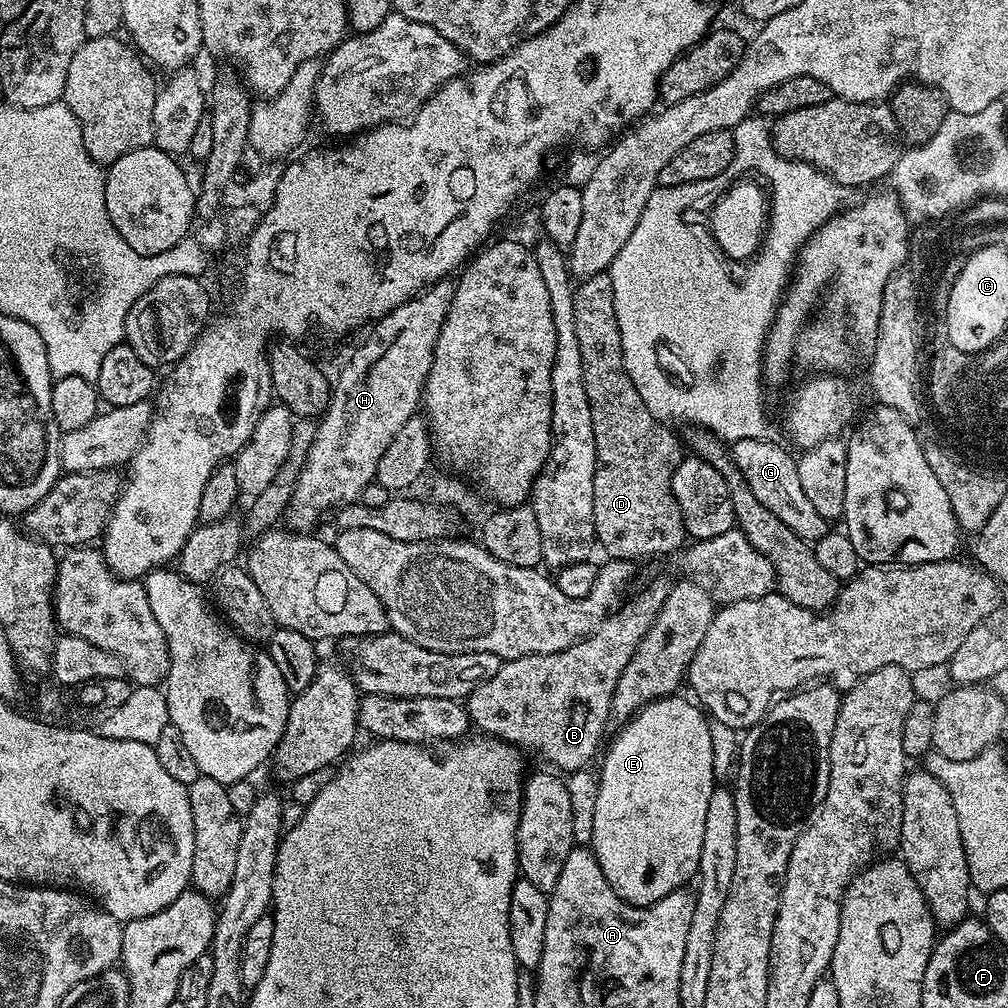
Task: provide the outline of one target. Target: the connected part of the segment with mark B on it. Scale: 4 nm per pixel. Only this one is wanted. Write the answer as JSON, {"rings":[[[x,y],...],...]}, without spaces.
{"rings":[[[656,576],[653,580],[646,581],[636,593],[633,591],[608,615],[585,640],[570,645],[565,652],[551,652],[545,656],[530,654],[503,661],[498,674],[479,684],[466,698],[469,721],[475,727],[477,724],[480,727],[477,729],[481,733],[503,740],[505,744],[514,744],[521,750],[529,748],[530,751],[537,752],[542,759],[549,760],[553,764],[549,764],[553,769],[561,773],[571,774],[579,772],[580,769],[587,769],[590,765],[588,763],[595,758],[596,751],[598,756],[605,743],[604,727],[610,724],[614,686],[618,686],[618,678],[622,678],[626,662],[634,658],[638,642],[642,642],[646,630],[650,630],[650,626],[658,618],[662,602],[666,602],[668,597],[669,587],[670,580],[664,576]]]}

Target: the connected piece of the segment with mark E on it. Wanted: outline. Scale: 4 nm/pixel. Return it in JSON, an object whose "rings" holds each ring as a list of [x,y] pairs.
{"rings":[[[680,694],[664,696],[660,700],[655,700],[653,704],[647,704],[641,712],[627,721],[621,727],[624,729],[617,734],[616,741],[612,745],[610,745],[611,743],[607,745],[607,748],[609,747],[608,753],[606,753],[607,748],[603,753],[603,756],[605,755],[604,765],[601,766],[600,772],[598,771],[599,784],[597,786],[597,801],[594,805],[593,834],[590,847],[596,856],[602,874],[606,874],[606,882],[610,882],[610,890],[614,890],[614,894],[627,904],[633,904],[639,908],[645,908],[666,898],[666,894],[685,887],[689,883],[687,880],[691,881],[697,875],[698,858],[702,854],[702,826],[706,826],[706,805],[710,802],[712,789],[718,784],[714,770],[714,755],[711,749],[709,717],[691,699],[688,699],[689,701],[683,700],[682,697],[683,695]]]}

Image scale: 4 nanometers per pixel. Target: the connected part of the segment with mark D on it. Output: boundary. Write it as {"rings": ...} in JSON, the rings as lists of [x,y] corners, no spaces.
{"rings":[[[607,271],[596,273],[593,276],[585,276],[575,285],[574,291],[574,318],[578,330],[578,346],[582,346],[582,374],[586,382],[586,394],[590,398],[590,414],[594,418],[594,446],[596,447],[596,473],[594,474],[594,522],[596,523],[596,539],[599,547],[608,551],[607,555],[614,560],[630,560],[639,562],[643,556],[664,556],[667,552],[679,553],[686,544],[686,533],[684,531],[684,515],[678,506],[678,502],[672,493],[672,479],[674,470],[680,465],[682,459],[682,440],[668,429],[665,421],[658,420],[656,415],[649,410],[646,402],[642,402],[642,394],[634,386],[630,374],[624,365],[624,351],[622,350],[622,338],[616,321],[614,310],[614,290],[612,289],[612,277]]]}

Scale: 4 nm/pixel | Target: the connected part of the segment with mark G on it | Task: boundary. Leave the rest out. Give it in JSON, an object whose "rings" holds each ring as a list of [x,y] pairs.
{"rings":[[[746,438],[745,440],[735,441],[731,445],[730,455],[732,461],[742,470],[742,476],[746,478],[746,484],[750,490],[754,490],[754,496],[766,510],[774,510],[798,538],[815,542],[821,540],[830,530],[830,522],[814,510],[814,505],[810,503],[810,498],[806,498],[805,492],[802,491],[802,481],[798,478],[798,466],[796,465],[797,457],[791,456],[786,449],[780,444],[775,444],[775,439],[755,440]]]}

